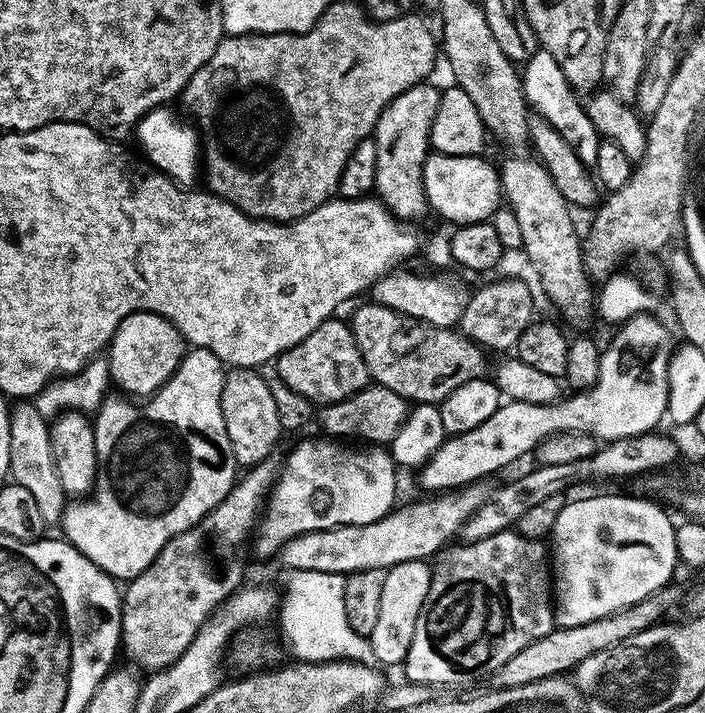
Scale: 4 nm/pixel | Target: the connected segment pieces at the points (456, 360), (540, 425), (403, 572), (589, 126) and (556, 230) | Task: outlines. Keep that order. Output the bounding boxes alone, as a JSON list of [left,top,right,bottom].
[[350,302,486,405],[418,318,674,494],[370,560,433,665],[522,50,601,165],[501,156,594,324]]

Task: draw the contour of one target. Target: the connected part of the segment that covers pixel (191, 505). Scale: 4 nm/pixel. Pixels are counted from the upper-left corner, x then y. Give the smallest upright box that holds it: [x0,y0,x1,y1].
[62,348,238,582]

